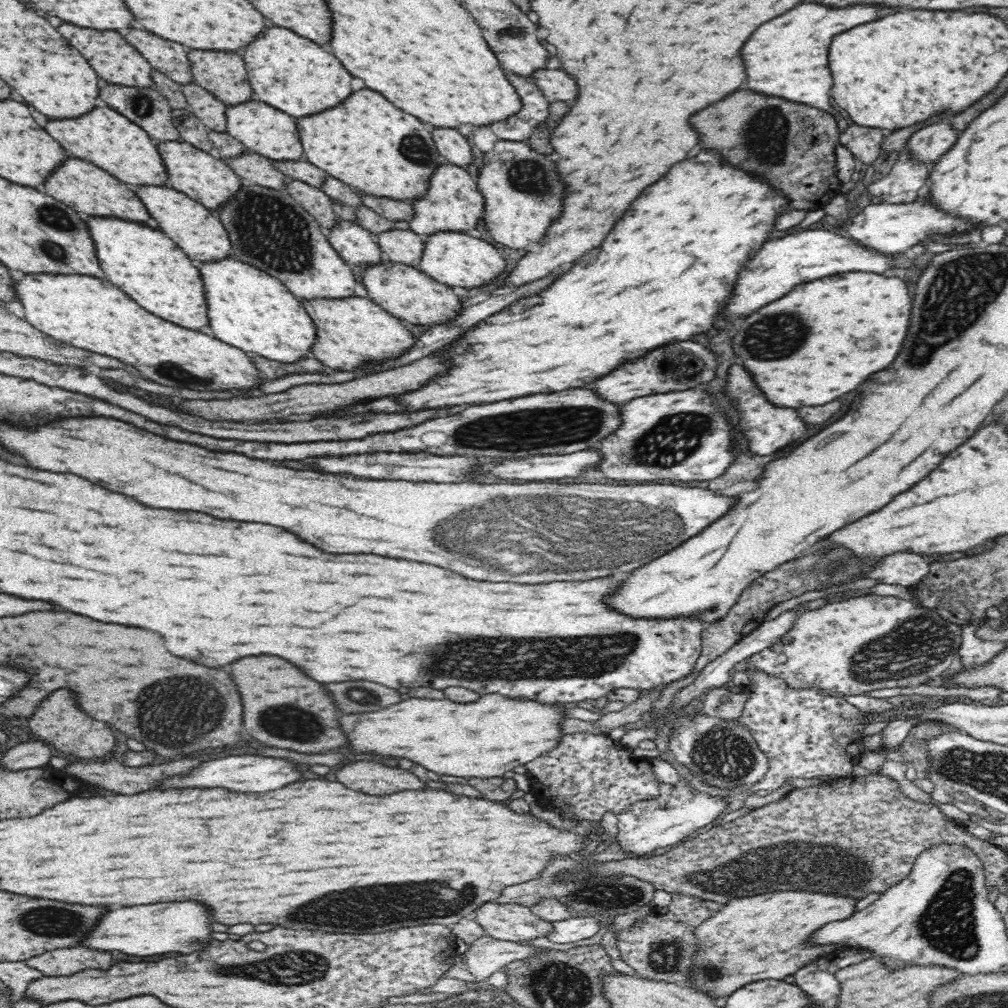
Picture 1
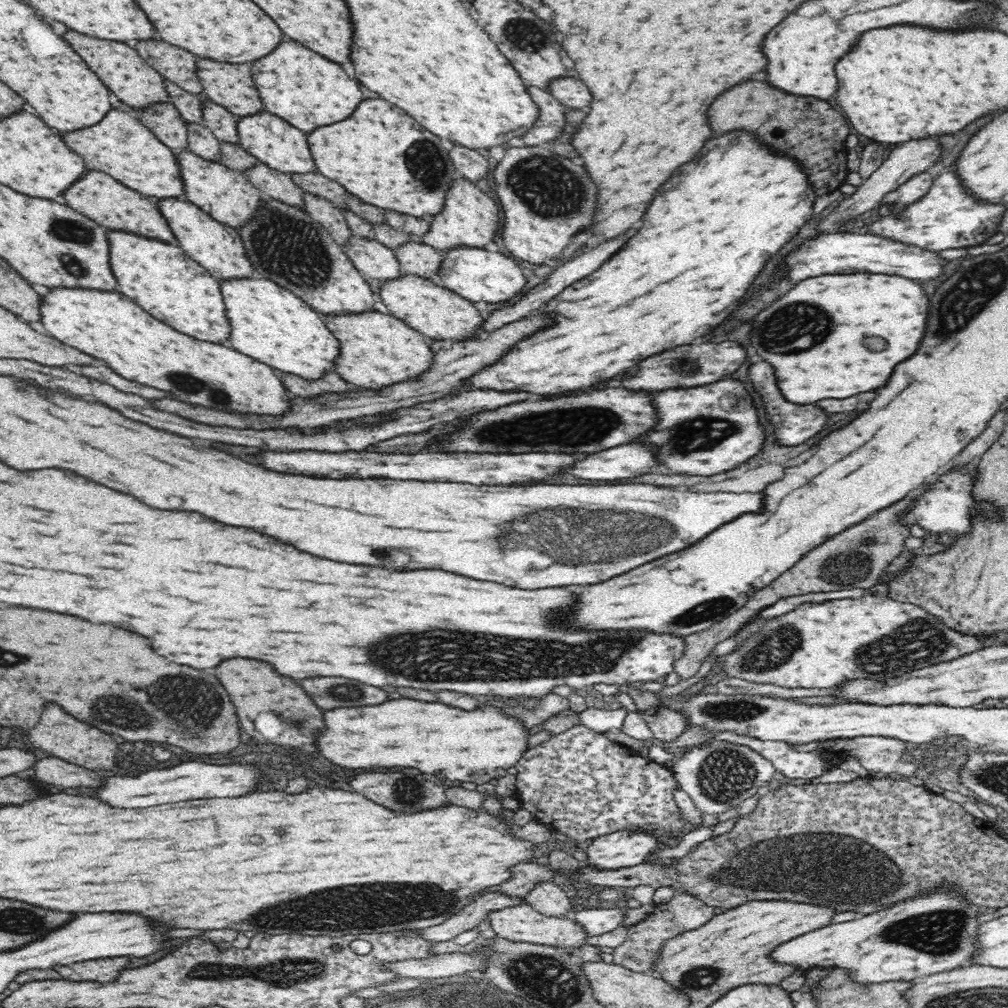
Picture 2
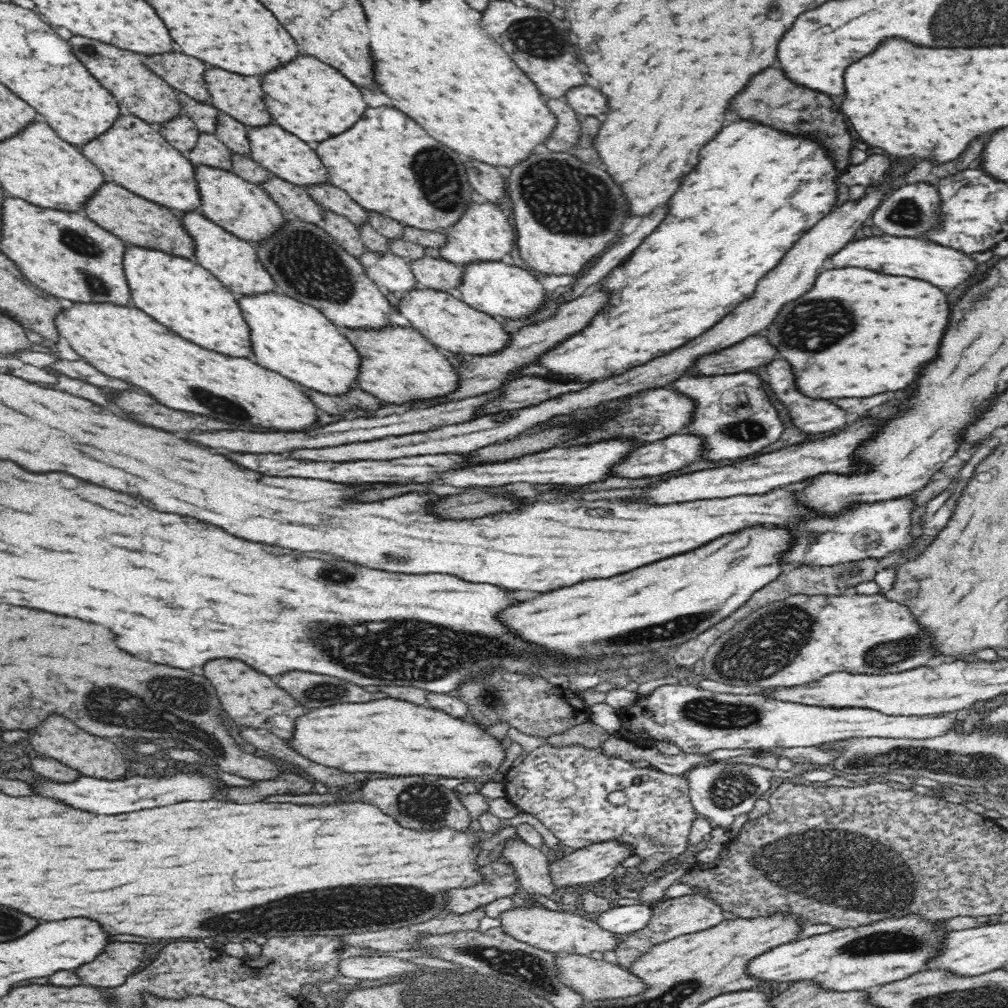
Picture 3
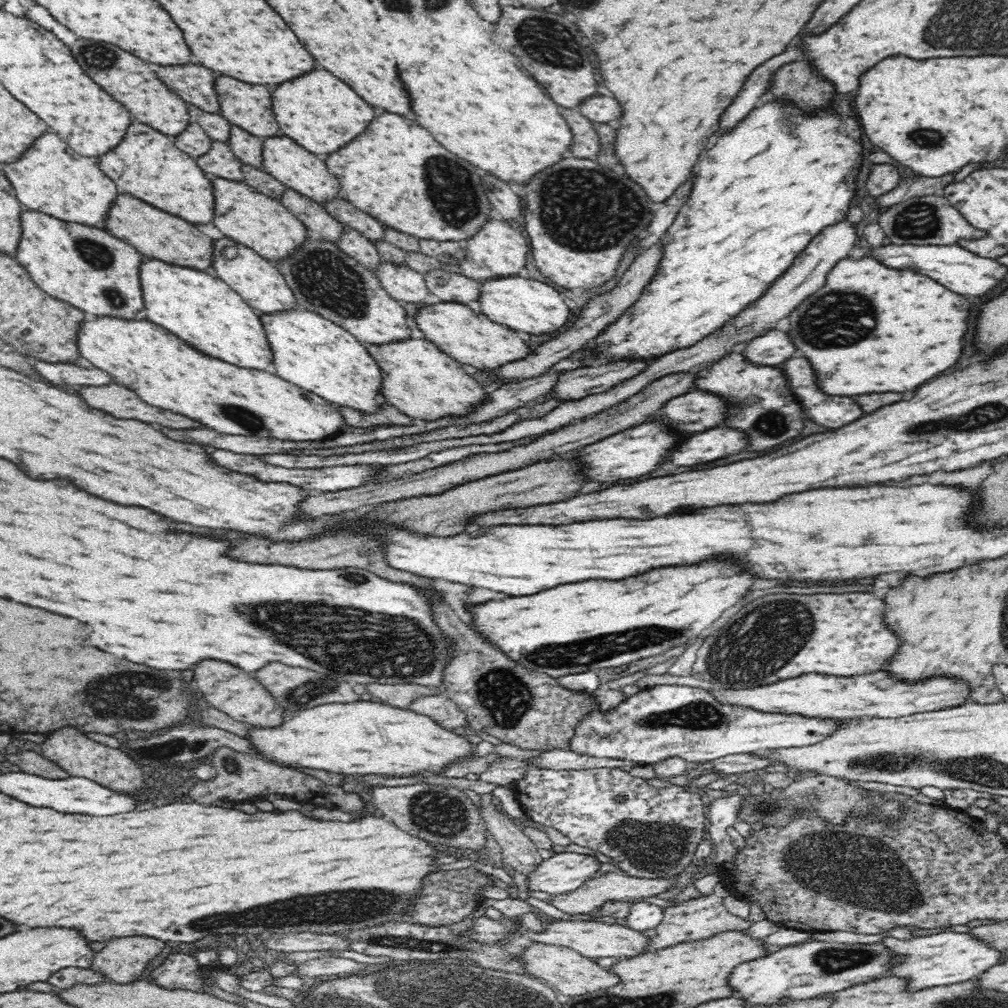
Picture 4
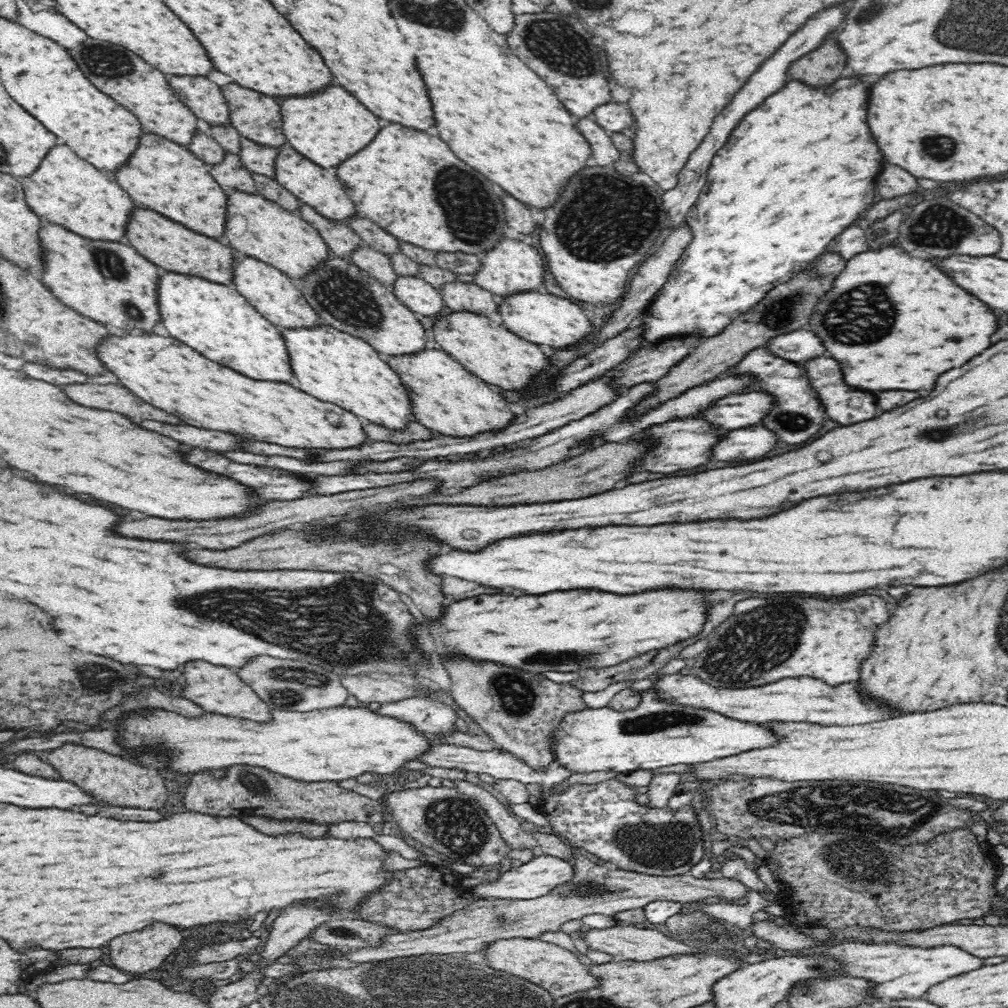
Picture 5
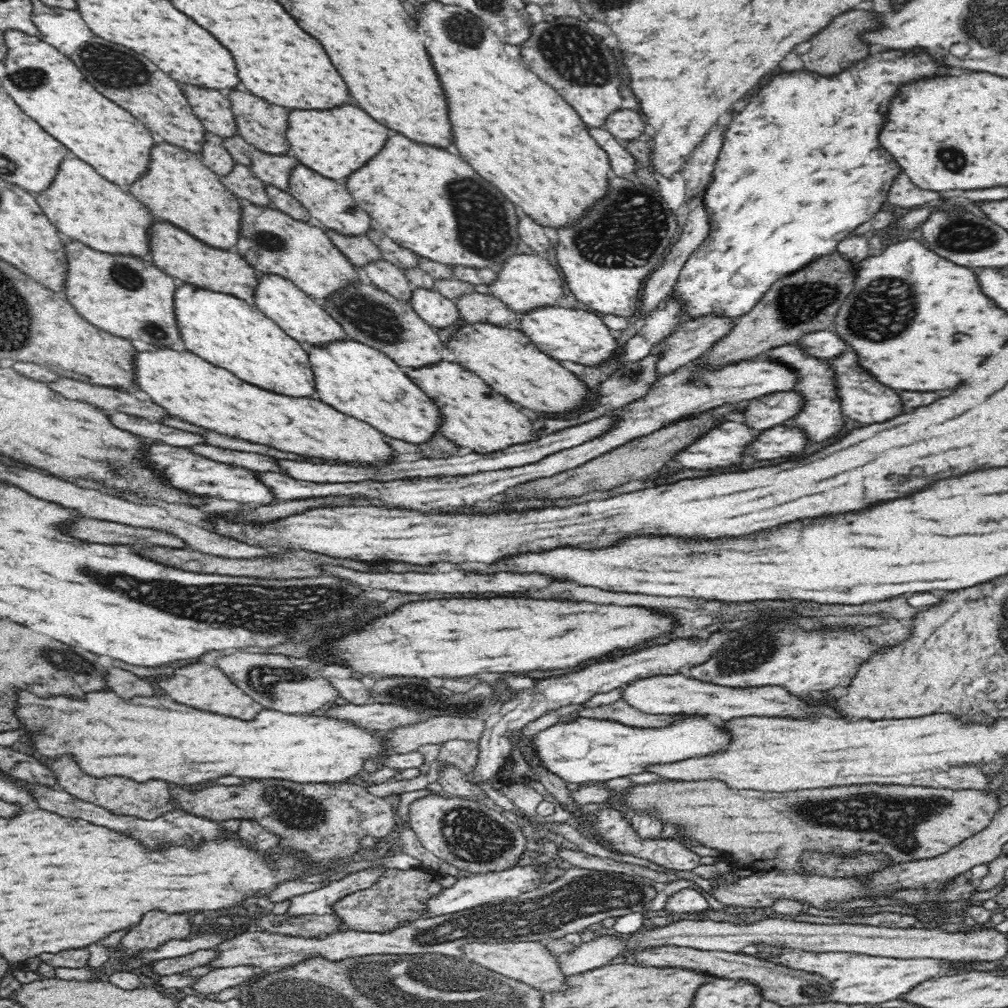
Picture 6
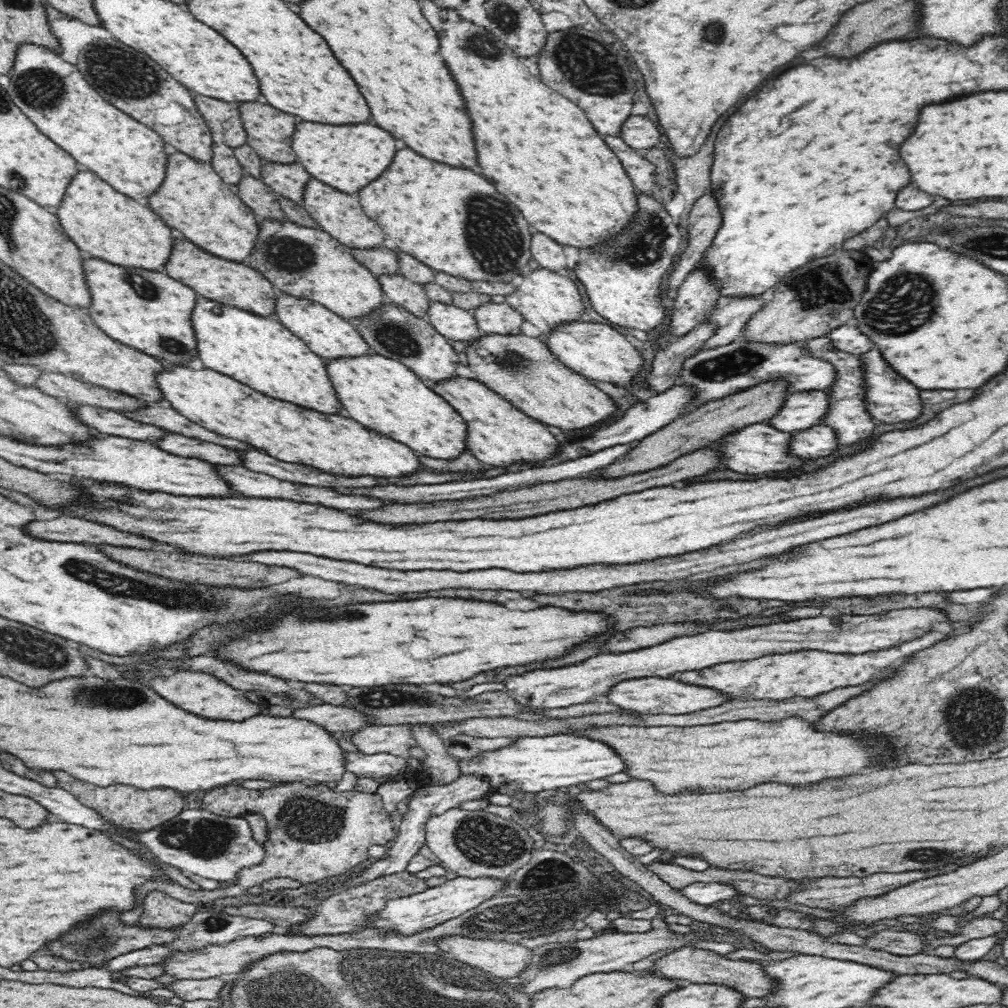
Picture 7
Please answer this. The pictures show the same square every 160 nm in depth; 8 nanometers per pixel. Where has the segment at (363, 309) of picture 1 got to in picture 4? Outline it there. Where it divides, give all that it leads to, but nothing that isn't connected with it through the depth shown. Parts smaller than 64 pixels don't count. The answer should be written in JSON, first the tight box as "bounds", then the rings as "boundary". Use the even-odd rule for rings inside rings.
{"bounds":[359,338,486,420],"boundary":[[[406,338],[400,342],[388,342],[388,344],[369,344],[359,340],[366,347],[368,354],[376,361],[380,369],[380,393],[385,398],[385,402],[395,406],[404,414],[420,420],[438,420],[442,416],[464,416],[470,408],[480,404],[486,398],[486,392],[472,376],[468,375],[461,367],[460,363],[450,358],[442,352],[433,342],[426,338],[414,339]]]}

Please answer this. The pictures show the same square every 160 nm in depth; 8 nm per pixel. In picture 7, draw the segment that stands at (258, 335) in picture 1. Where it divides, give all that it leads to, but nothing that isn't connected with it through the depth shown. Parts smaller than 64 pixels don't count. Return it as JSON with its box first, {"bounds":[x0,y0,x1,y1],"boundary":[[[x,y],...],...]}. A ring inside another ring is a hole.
{"bounds":[325,352,466,459],"boundary":[[[370,352],[358,357],[330,358],[325,361],[338,401],[348,416],[388,438],[409,446],[416,454],[434,459],[456,459],[466,448],[466,423],[462,415],[445,398],[426,386],[422,379],[405,364]]]}

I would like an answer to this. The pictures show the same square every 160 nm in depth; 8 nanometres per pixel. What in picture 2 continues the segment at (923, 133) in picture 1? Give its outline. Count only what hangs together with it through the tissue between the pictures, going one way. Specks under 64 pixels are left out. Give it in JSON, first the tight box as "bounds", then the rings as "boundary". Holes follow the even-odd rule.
{"bounds":[816,136,943,234],"boundary":[[[926,136],[926,138],[912,138],[906,142],[900,142],[893,148],[888,149],[885,161],[859,186],[858,190],[843,199],[839,205],[834,206],[834,211],[830,213],[818,226],[816,234],[824,234],[824,232],[837,232],[838,228],[848,222],[848,220],[856,219],[859,214],[864,214],[872,208],[878,206],[883,196],[896,190],[898,186],[902,186],[906,180],[912,178],[914,174],[920,174],[928,170],[935,162],[940,160],[943,152],[940,142],[936,140],[936,136]]]}

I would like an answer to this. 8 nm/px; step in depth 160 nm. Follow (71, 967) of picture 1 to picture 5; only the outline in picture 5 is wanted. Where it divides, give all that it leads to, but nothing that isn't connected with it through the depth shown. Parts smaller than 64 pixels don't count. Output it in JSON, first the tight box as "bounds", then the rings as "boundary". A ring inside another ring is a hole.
{"bounds":[107,922,182,977],"boundary":[[[158,922],[158,924],[148,926],[144,930],[138,930],[132,934],[122,934],[120,940],[114,938],[107,946],[108,960],[110,960],[112,968],[134,977],[158,969],[162,962],[181,946],[181,942],[182,934],[178,928]]]}

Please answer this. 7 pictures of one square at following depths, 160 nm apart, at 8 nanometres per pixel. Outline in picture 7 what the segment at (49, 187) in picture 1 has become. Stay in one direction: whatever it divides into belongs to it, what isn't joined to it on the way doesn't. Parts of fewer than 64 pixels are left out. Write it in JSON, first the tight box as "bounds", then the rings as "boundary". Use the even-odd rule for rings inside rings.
{"bounds":[164,233,280,316],"boundary":[[[179,233],[173,238],[174,249],[166,260],[164,270],[170,278],[194,289],[198,295],[216,302],[223,302],[258,316],[273,316],[274,304],[280,290],[255,268],[243,262],[227,260],[214,256],[195,246]]]}

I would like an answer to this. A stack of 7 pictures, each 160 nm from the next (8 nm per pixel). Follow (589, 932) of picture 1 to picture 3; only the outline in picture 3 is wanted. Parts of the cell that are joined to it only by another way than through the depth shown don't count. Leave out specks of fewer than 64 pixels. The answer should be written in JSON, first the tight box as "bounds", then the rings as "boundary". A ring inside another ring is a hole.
{"bounds":[590,904,652,934],"boundary":[[[640,904],[618,906],[599,912],[598,916],[590,918],[590,921],[598,923],[602,929],[613,934],[628,934],[644,928],[652,912],[649,906]]]}

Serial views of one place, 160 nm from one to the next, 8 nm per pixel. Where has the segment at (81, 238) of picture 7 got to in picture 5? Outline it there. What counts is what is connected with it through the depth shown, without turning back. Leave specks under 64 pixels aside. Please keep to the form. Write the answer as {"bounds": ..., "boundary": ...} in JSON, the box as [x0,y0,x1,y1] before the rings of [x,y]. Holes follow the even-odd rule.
{"bounds":[18,141,134,241],"boundary":[[[59,141],[54,146],[50,146],[46,156],[38,162],[36,170],[28,176],[18,177],[18,182],[22,185],[26,204],[40,220],[53,222],[90,240],[126,241],[124,236],[126,220],[130,218],[130,210],[134,206],[131,196],[118,184],[114,172],[96,168],[87,160],[80,158],[64,142]]]}

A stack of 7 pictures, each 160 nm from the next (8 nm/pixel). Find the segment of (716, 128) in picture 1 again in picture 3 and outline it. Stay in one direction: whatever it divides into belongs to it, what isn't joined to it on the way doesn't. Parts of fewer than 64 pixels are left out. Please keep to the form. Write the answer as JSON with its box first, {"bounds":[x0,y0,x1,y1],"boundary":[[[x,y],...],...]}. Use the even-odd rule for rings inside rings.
{"bounds":[728,68,854,174],"boundary":[[[768,68],[762,74],[756,74],[746,84],[746,90],[736,94],[734,102],[728,108],[734,110],[744,120],[750,118],[750,120],[762,122],[766,126],[774,126],[776,130],[786,130],[790,134],[806,134],[806,136],[818,140],[828,150],[828,154],[834,158],[836,170],[840,174],[844,168],[848,168],[848,156],[850,156],[850,148],[853,148],[854,141],[846,127],[844,114],[839,111],[838,106],[834,106],[830,97],[808,87],[796,85],[794,82],[790,82],[780,70]],[[784,110],[792,110],[792,114],[794,114],[794,118],[798,118],[798,122],[796,120],[794,122],[784,122],[780,118],[774,118],[776,112],[782,114]]]}

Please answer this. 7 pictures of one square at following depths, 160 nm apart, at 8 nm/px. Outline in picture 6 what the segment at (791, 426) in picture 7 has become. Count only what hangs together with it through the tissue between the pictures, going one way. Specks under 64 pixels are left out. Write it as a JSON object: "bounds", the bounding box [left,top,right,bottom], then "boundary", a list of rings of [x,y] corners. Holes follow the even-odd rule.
{"bounds":[736,391,804,430],"boundary":[[[782,391],[754,398],[742,405],[743,407],[737,408],[736,413],[744,416],[746,426],[768,430],[796,416],[804,406],[804,399],[794,391]]]}

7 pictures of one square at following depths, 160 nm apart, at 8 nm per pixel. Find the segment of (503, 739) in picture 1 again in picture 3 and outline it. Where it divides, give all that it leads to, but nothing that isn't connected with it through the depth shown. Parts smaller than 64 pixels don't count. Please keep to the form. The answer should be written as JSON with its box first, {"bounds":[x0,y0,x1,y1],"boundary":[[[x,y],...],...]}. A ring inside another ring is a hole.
{"bounds":[290,698,506,782],"boundary":[[[382,698],[360,704],[334,704],[316,708],[296,720],[296,732],[290,744],[312,762],[338,768],[344,772],[386,772],[392,776],[434,774],[444,778],[471,778],[502,782],[504,774],[498,771],[504,762],[506,751],[494,735],[490,736],[476,724],[458,720],[434,708],[414,706],[410,702]]]}

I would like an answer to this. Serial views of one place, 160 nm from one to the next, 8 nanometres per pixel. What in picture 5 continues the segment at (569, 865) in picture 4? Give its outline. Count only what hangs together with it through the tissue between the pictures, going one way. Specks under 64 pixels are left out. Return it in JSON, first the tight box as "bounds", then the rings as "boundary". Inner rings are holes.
{"bounds":[468,855,575,900],"boundary":[[[542,855],[531,859],[530,861],[518,864],[517,867],[497,874],[497,878],[493,883],[488,882],[479,885],[473,889],[468,889],[474,896],[482,898],[498,898],[504,900],[528,900],[538,898],[554,890],[557,886],[568,882],[575,873],[573,861],[568,861],[564,858],[558,858],[552,855]]]}

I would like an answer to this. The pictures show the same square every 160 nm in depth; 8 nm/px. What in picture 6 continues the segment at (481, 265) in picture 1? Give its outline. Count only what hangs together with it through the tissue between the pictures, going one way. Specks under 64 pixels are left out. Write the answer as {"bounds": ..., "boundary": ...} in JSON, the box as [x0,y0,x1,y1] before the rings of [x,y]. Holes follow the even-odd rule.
{"bounds":[517,305,619,366],"boundary":[[[559,305],[538,306],[528,312],[517,312],[517,319],[520,331],[542,352],[557,361],[570,360],[586,366],[598,366],[610,360],[619,349],[615,333],[604,325],[601,315],[591,310],[584,311]]]}

